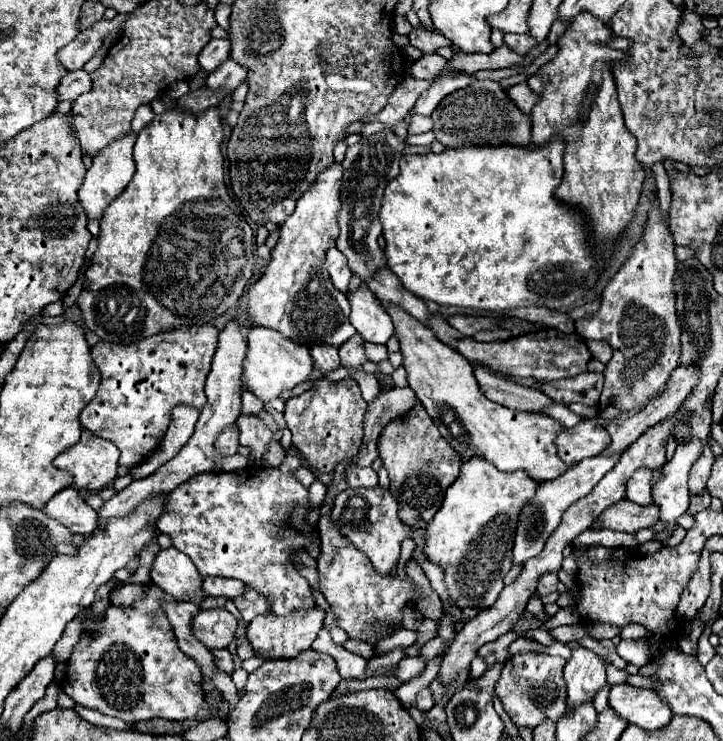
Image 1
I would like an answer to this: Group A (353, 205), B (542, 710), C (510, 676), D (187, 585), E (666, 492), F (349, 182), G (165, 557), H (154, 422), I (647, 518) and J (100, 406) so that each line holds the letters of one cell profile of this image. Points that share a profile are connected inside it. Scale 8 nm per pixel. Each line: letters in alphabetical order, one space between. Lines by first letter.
A F
B C
D G
E
H J
I

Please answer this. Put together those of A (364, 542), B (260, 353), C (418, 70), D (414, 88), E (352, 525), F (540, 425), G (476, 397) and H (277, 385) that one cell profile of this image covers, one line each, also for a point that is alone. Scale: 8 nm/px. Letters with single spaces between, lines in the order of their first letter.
A E
B H
C
D
F G

